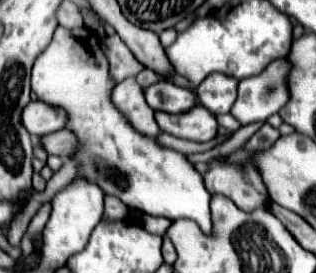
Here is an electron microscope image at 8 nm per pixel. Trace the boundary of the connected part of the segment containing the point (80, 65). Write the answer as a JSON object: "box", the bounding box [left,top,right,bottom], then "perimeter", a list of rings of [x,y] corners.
{"box":[32,27,212,235],"perimeter":[[[58,27],[52,43],[36,57],[32,67],[32,91],[40,101],[62,107],[68,113],[68,129],[80,137],[76,157],[82,161],[82,169],[78,175],[98,183],[106,195],[120,197],[128,207],[170,221],[196,221],[202,233],[210,235],[212,195],[206,191],[202,175],[182,153],[164,149],[154,139],[132,129],[110,101],[114,83],[108,79],[108,63],[104,59],[96,37],[74,39],[68,29]]]}

